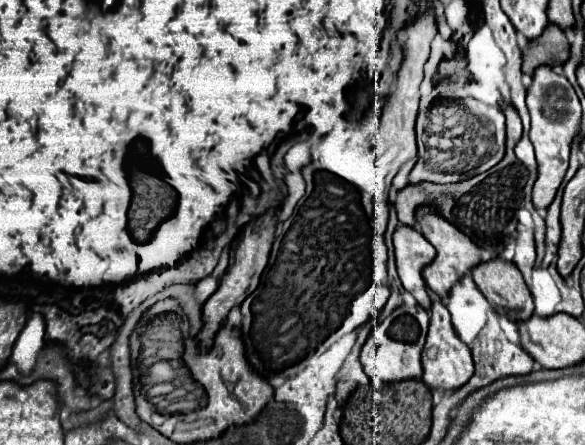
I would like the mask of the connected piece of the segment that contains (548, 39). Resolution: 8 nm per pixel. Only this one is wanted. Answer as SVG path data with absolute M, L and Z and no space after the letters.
M548 24L548 30L540 38L528 42L528 48L522 50L522 70L532 76L532 70L540 64L564 62L568 58L568 40L560 26Z

